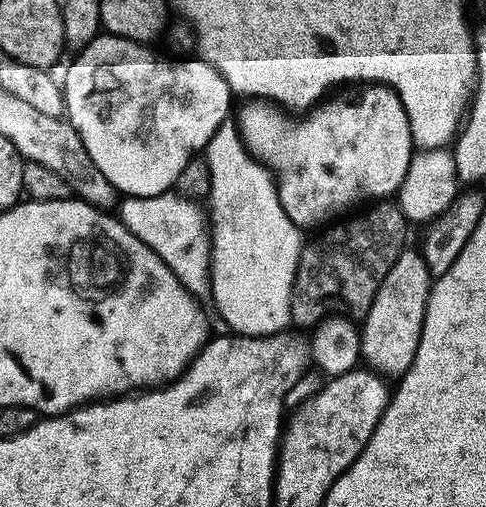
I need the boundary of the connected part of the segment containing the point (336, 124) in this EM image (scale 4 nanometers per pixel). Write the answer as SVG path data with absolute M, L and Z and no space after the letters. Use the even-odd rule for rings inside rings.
M358 84L350 88L347 94L328 98L319 101L313 109L306 112L311 114L304 115L299 122L289 118L285 109L279 108L270 100L247 101L250 103L238 114L237 133L243 146L272 172L282 210L299 228L325 227L353 211L353 206L365 198L382 200L387 196L397 195L412 157L412 139L406 109L400 96L389 86Z

